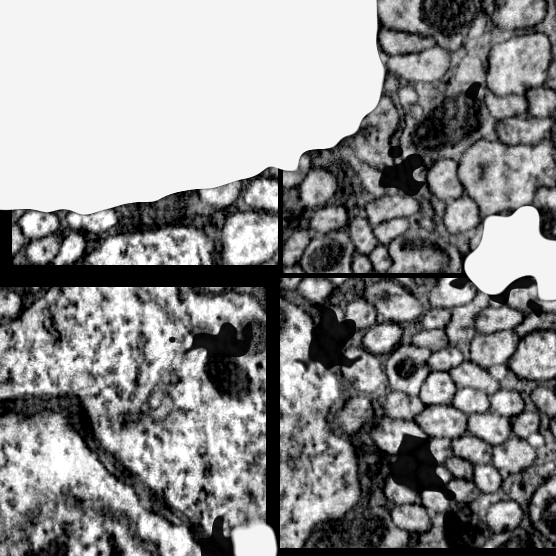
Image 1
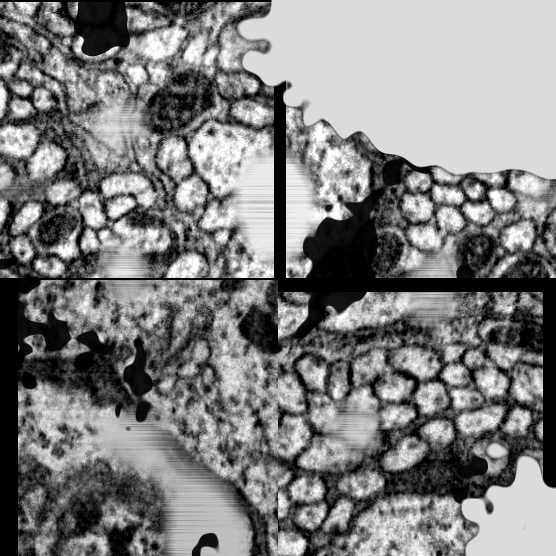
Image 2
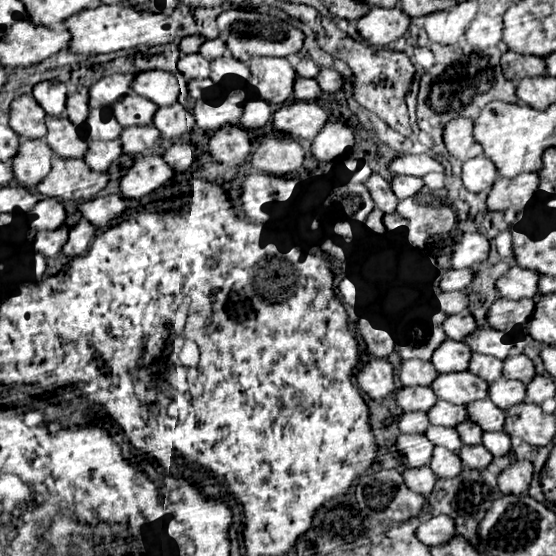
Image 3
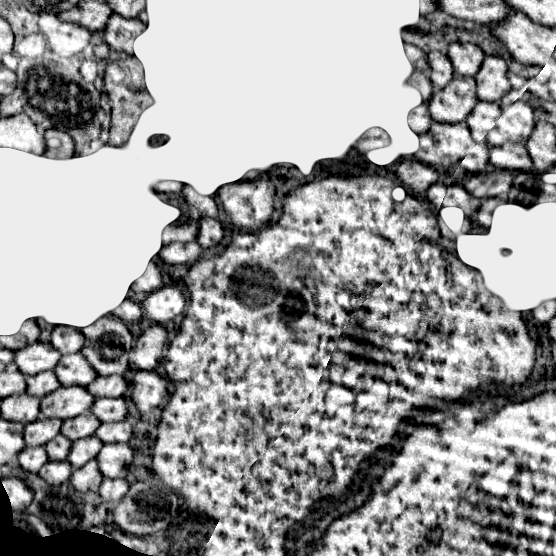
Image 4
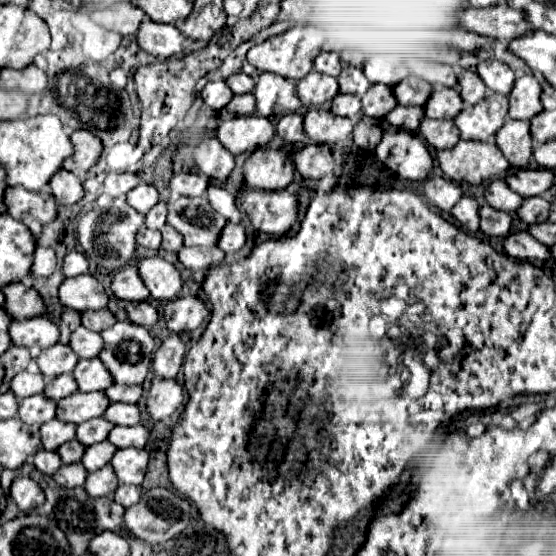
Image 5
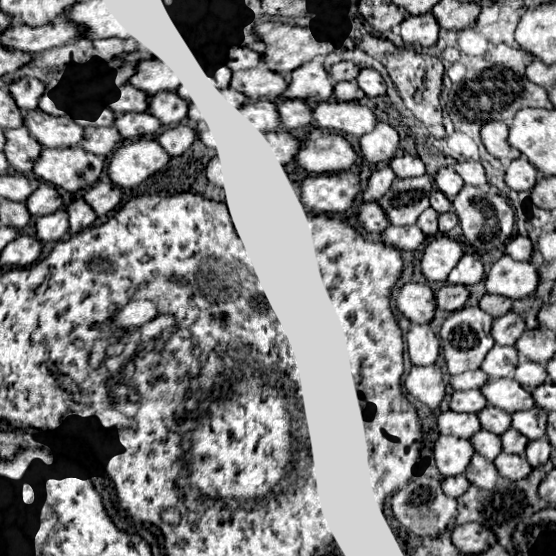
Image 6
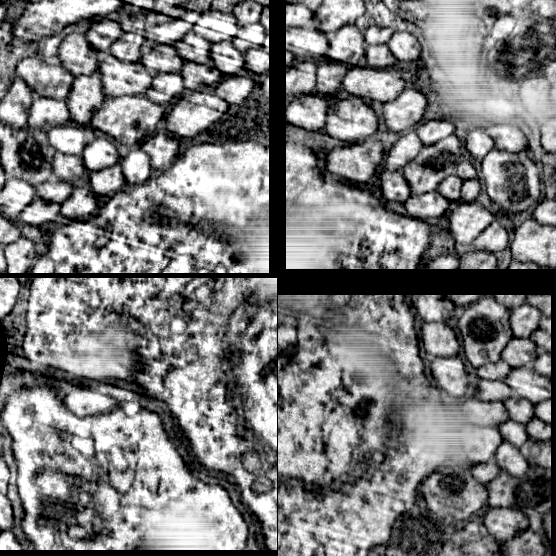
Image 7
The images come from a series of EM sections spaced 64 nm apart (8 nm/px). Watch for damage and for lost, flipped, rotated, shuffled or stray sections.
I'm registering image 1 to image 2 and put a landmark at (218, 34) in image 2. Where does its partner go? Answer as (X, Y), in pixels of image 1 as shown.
(488, 53)

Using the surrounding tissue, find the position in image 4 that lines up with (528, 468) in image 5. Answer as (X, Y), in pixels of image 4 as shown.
(492, 470)

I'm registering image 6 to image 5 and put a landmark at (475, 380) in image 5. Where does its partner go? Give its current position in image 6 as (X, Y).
(49, 394)

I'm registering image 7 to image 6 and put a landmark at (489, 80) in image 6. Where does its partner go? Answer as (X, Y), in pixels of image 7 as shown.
(532, 36)

